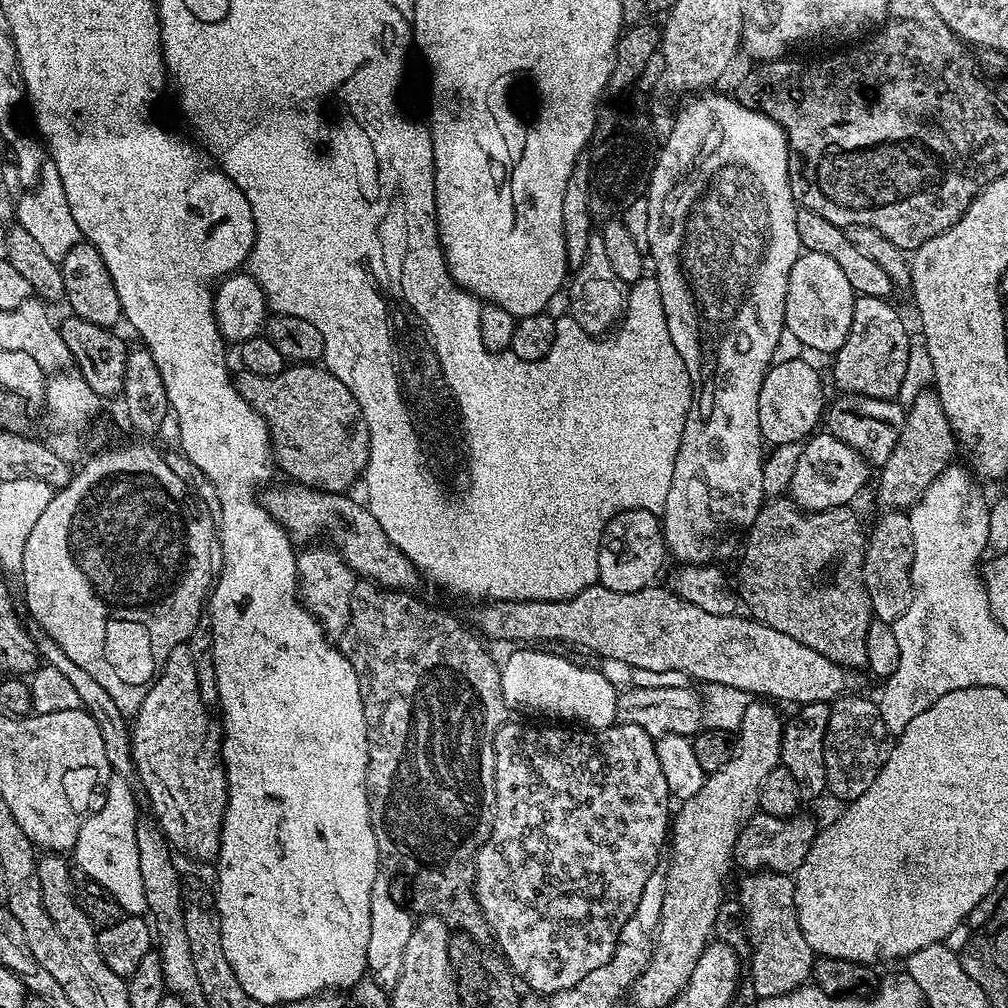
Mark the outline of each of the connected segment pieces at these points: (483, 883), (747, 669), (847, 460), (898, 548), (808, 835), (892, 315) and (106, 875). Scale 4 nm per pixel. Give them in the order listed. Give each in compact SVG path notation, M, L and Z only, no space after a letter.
M617 723L610 728L599 730L580 730L575 732L572 726L543 728L540 724L504 724L492 740L492 752L496 755L496 808L492 817L492 833L480 847L476 855L476 901L488 923L489 933L496 936L495 947L499 949L508 967L521 981L528 983L533 992L551 994L561 992L570 986L578 986L590 970L606 966L616 953L620 935L626 927L640 900L645 899L649 891L650 878L657 875L656 863L660 860L660 851L665 851L670 836L670 797L666 786L666 777L662 775L662 766L658 764L656 740L642 726Z
M594 583L568 600L494 600L483 605L480 624L496 640L520 640L516 642L540 642L556 640L560 644L577 644L588 648L600 658L618 658L633 670L644 672L685 672L696 680L706 680L707 685L722 684L738 688L749 694L757 694L773 701L789 700L792 706L802 704L828 704L845 695L849 673L842 665L818 654L774 630L760 620L735 616L706 614L694 602L686 602L667 587L649 586L642 590L623 592L610 590L602 583Z
M826 430L817 431L807 437L798 457L798 467L794 469L790 487L791 499L806 512L851 505L851 500L867 486L868 471L870 465L861 452L856 452Z
M888 510L866 536L864 550L864 582L872 603L875 619L895 624L912 601L912 563L914 562L914 530L910 526L908 512Z
M757 811L756 815L749 818L748 825L738 834L738 842L732 851L735 867L745 868L743 871L748 874L755 874L761 870L795 874L802 866L810 846L816 841L818 831L818 824L804 815L771 816Z
M857 296L854 314L846 342L834 354L832 378L844 394L866 394L870 398L895 400L904 388L904 379L908 376L908 328L894 305L885 298Z
M113 778L108 781L102 803L80 827L78 842L74 849L74 864L84 871L87 879L98 882L114 899L118 906L130 916L144 916L148 912L143 893L142 875L139 869L138 847L135 842L135 826L138 819L136 796L129 781Z

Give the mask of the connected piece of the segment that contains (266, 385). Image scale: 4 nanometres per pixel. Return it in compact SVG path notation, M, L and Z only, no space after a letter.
M296 362L285 366L282 374L273 376L240 370L235 373L234 383L238 394L242 394L242 398L246 398L253 410L268 423L275 465L289 476L289 481L318 491L347 493L348 487L363 477L370 458L370 430L354 394L346 390L346 382L338 382L336 375L327 368L316 362Z

